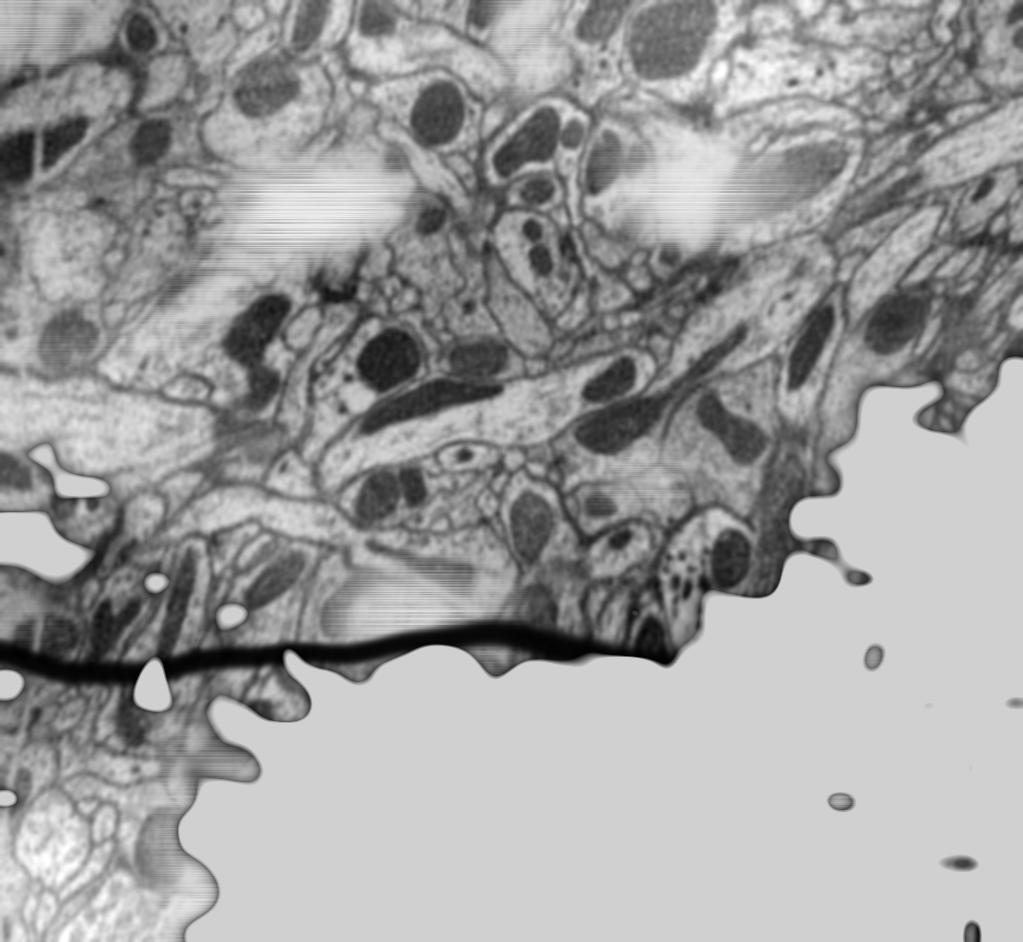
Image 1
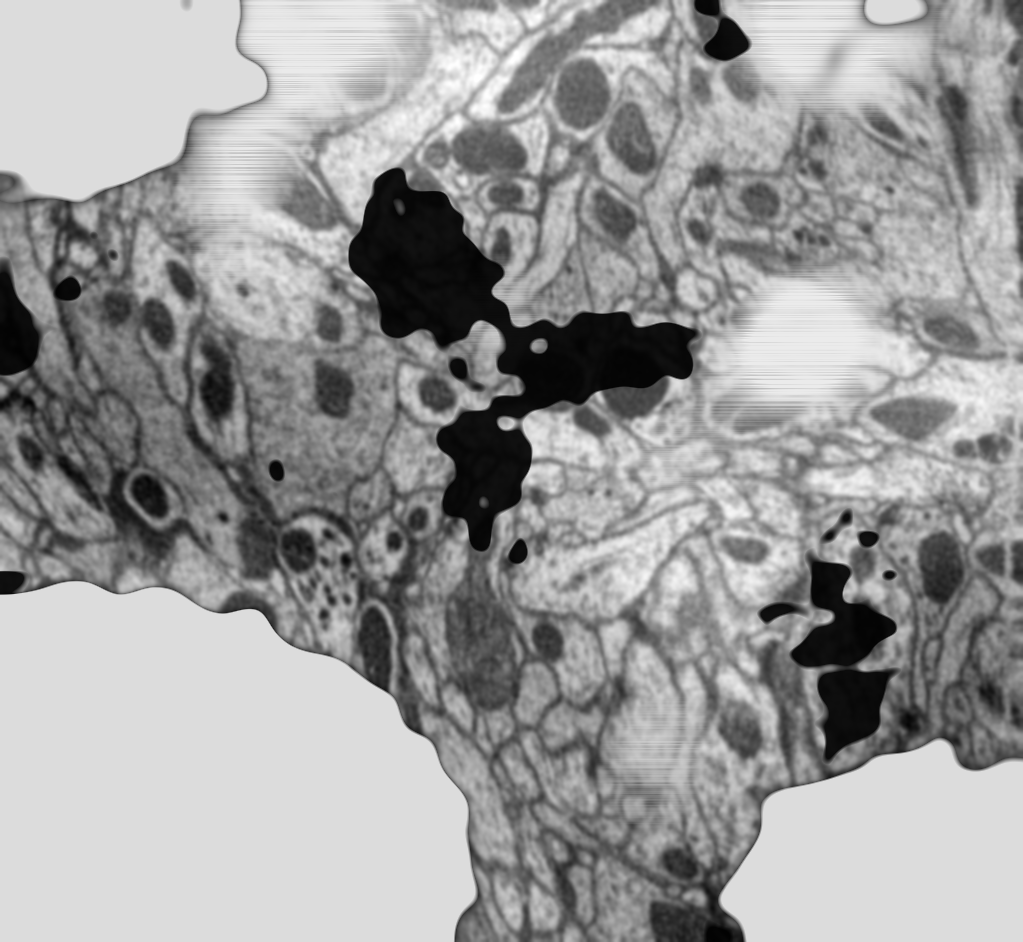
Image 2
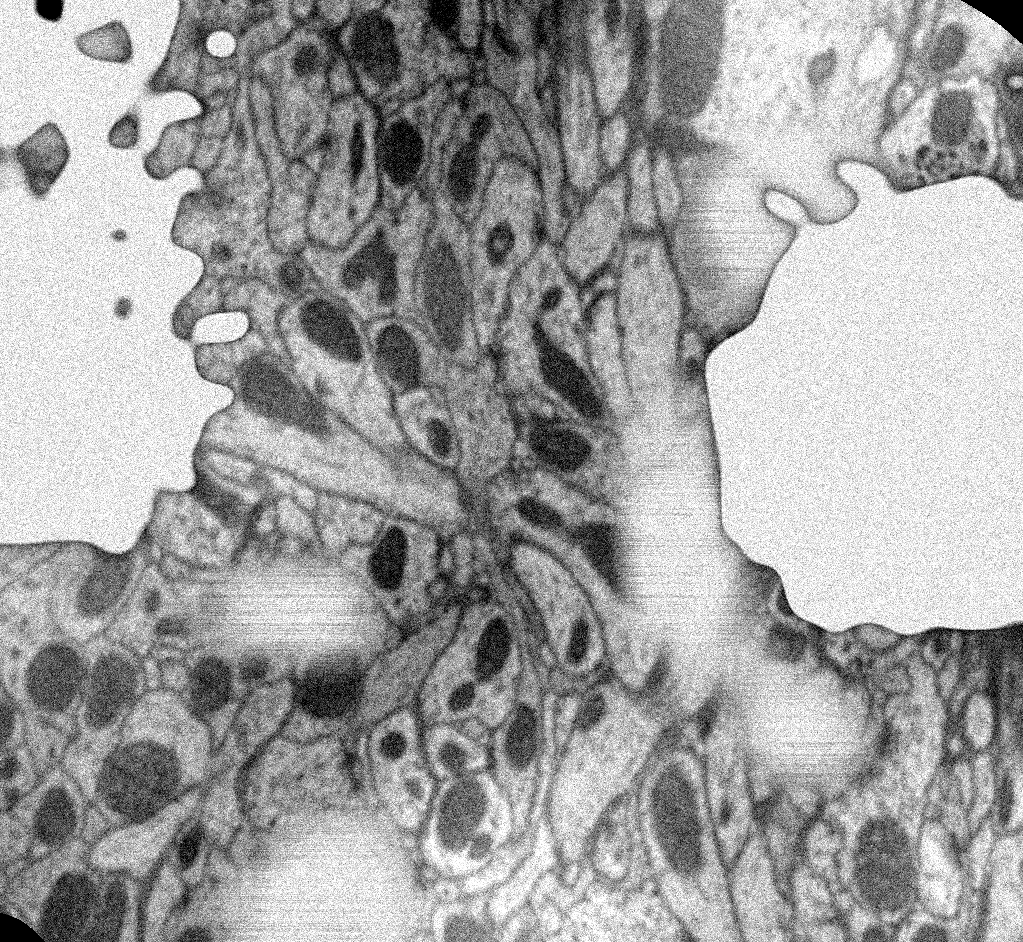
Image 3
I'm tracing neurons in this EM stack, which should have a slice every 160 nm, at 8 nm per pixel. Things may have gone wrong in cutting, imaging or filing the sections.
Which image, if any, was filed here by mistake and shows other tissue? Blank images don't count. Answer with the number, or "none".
none

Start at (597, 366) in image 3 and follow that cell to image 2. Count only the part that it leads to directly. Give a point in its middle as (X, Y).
(455, 702)

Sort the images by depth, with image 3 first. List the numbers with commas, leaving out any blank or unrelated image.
3, 1, 2

